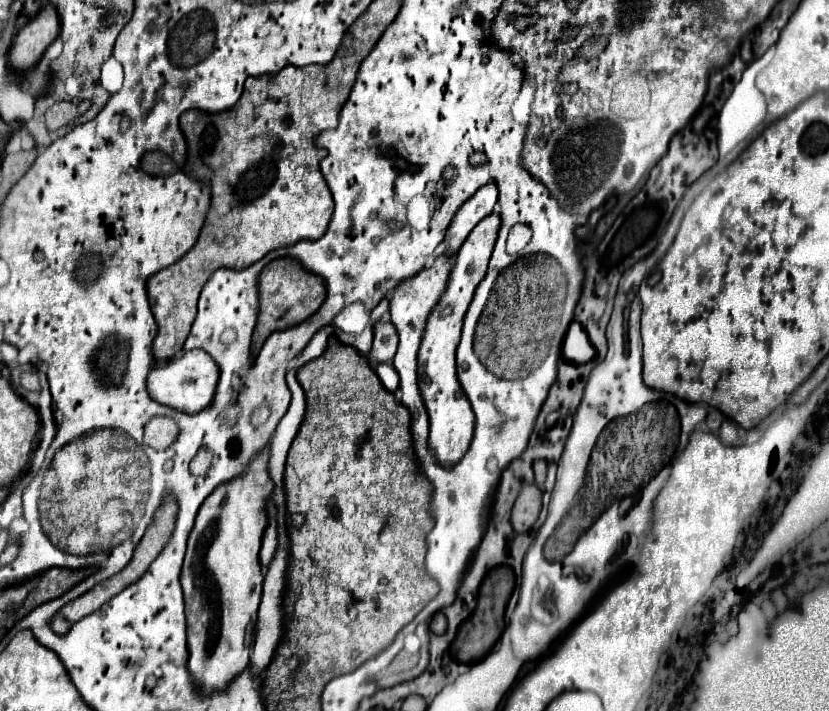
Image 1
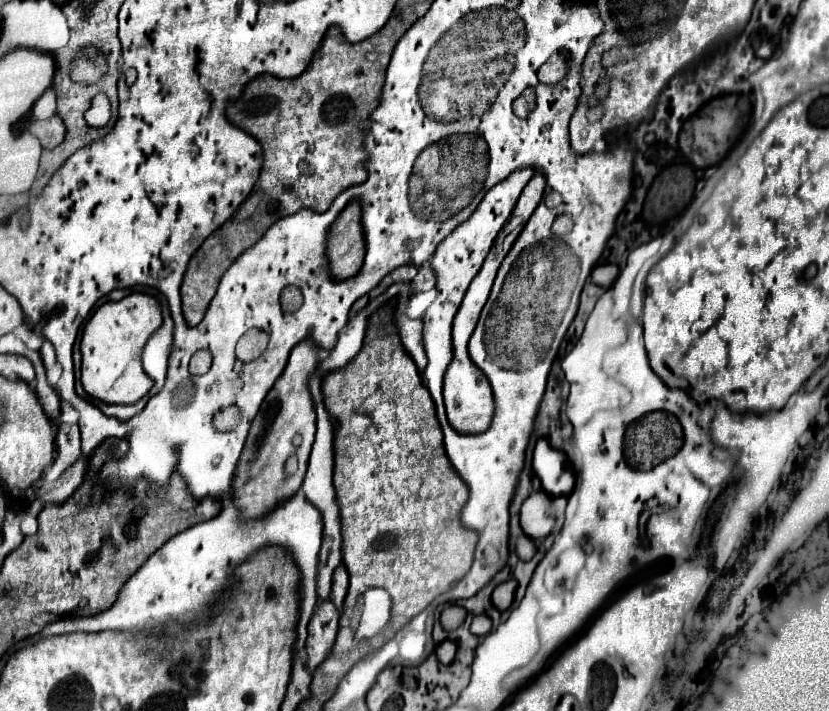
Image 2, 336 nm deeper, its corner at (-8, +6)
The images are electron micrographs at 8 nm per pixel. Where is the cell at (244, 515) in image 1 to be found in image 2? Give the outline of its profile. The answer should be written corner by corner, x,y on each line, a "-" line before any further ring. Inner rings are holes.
303,339
293,347
283,375
267,393
251,425
233,481
237,505
245,519
267,515
271,507
289,499
303,483
309,449
315,437
315,407
309,393
309,379
319,365
319,351
321,349
311,339

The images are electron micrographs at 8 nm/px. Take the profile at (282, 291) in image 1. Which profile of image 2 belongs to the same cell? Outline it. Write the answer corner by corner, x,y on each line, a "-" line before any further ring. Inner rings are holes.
357,199
351,201
331,225
327,257
335,281
343,281
359,273
365,259
365,237
361,227
361,203

